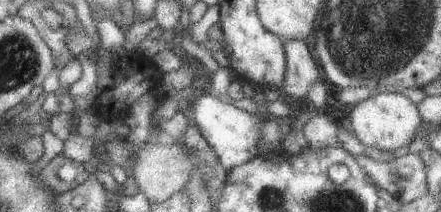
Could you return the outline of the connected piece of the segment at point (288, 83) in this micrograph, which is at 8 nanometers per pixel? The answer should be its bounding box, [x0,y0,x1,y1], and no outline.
[279,39,320,101]

